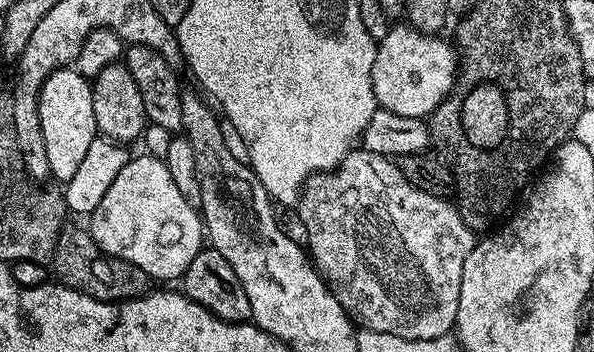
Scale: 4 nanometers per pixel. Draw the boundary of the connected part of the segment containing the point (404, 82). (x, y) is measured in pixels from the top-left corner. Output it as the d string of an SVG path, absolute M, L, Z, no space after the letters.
M392 26L375 48L371 74L375 101L389 113L426 120L457 86L455 70L460 70L461 63L455 60L456 48L448 40L447 44L439 35L423 35L416 27L402 26Z

